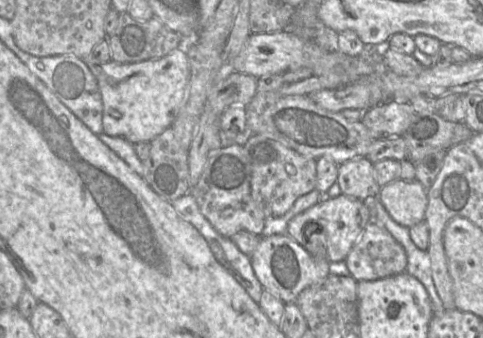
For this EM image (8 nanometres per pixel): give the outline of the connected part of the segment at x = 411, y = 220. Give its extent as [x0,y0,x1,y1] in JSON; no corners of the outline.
[379,179,427,228]

